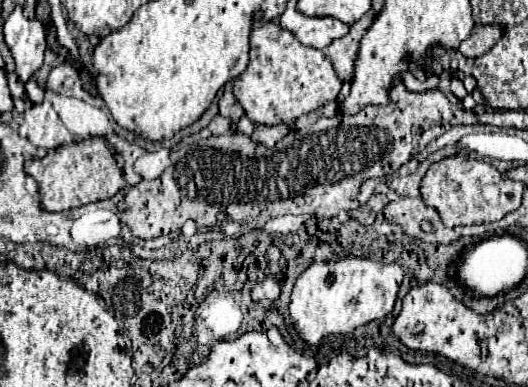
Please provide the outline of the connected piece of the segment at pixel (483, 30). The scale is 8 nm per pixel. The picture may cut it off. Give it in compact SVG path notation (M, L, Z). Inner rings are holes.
M475 25L469 39L465 39L459 47L459 51L465 57L481 57L485 55L503 35L503 27L501 25Z

